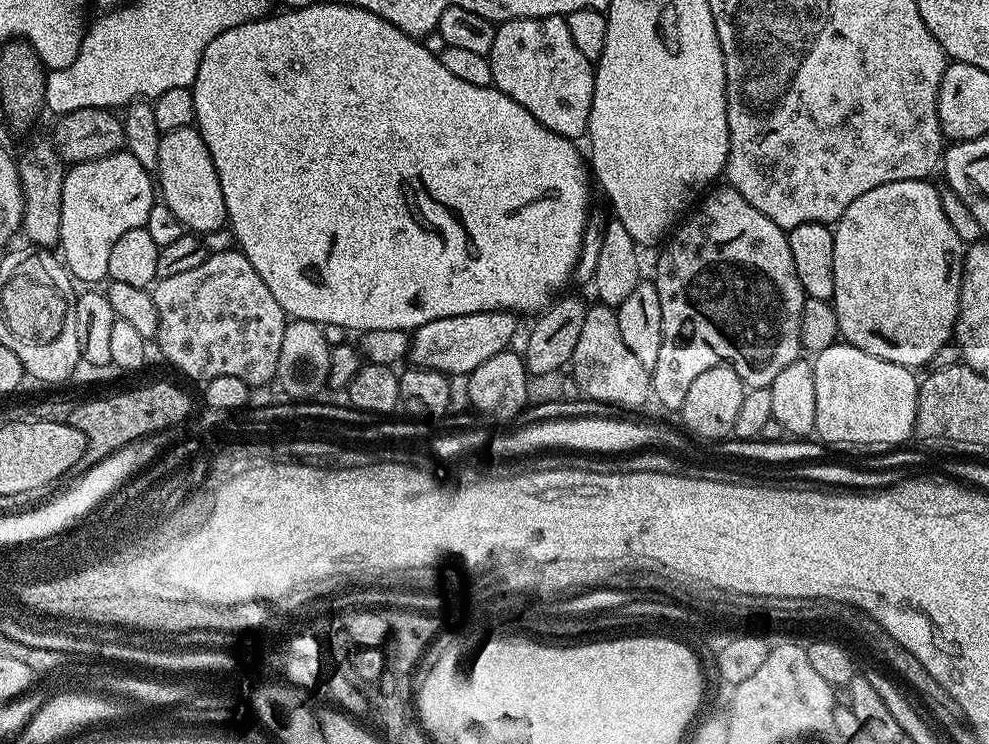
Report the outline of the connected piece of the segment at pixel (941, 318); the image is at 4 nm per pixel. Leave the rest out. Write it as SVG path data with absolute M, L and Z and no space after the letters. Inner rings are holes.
M931 179L903 180L902 182L886 182L886 186L874 186L874 190L866 190L862 198L854 198L850 202L850 210L842 214L834 225L834 294L831 298L832 309L838 314L838 326L843 343L852 344L858 350L866 350L866 354L874 354L874 358L882 358L886 362L901 364L904 368L920 370L923 364L931 365L936 355L953 339L956 320L960 317L960 288L964 285L964 254L966 245L960 240L958 230L950 224L946 210L942 210L941 189L932 185Z

